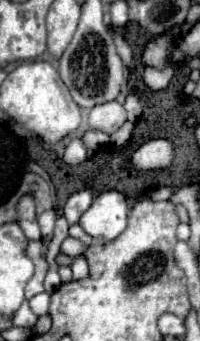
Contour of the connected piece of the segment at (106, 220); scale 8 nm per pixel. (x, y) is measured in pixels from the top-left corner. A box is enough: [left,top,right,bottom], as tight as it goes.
[78,191,126,243]

